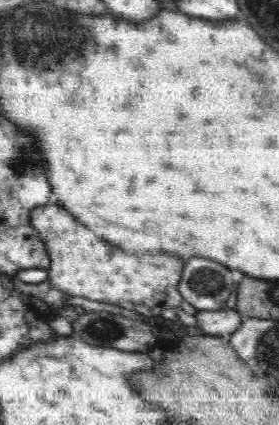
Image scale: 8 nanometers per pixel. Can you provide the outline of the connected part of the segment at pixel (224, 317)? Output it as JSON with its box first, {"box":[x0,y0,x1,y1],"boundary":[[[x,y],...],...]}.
{"box":[194,309,243,337],"boundary":[[[235,309],[219,311],[201,311],[194,315],[197,325],[203,333],[209,336],[227,337],[239,329],[243,317]]]}

